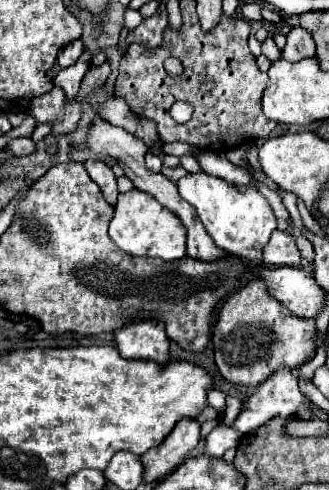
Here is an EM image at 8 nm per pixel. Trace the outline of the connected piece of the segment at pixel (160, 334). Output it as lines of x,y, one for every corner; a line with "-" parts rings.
139,320
119,328
115,342
123,358
153,360
159,366
169,364
169,338
165,326
157,320

